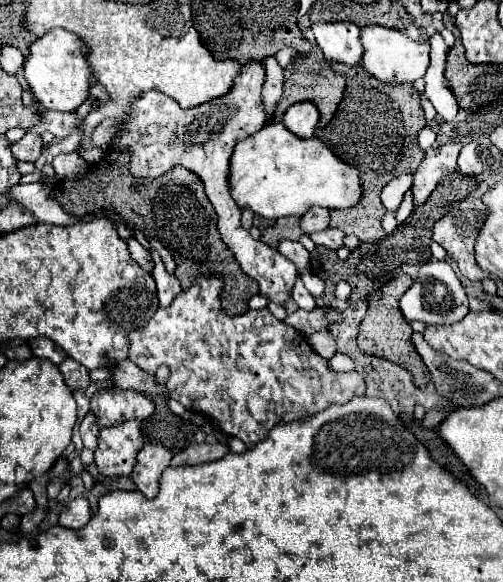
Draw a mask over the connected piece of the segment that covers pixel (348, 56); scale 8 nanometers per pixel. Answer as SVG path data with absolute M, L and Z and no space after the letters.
M314 23L312 31L318 47L328 61L356 65L362 57L362 45L358 39L360 27L354 23Z

